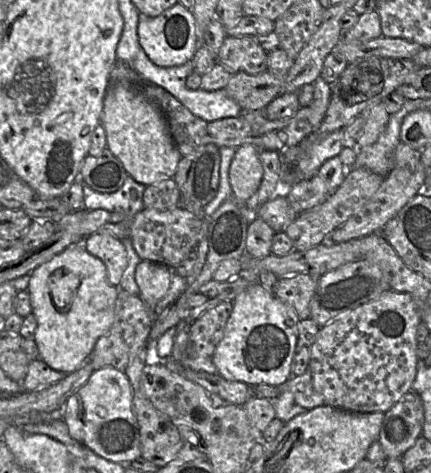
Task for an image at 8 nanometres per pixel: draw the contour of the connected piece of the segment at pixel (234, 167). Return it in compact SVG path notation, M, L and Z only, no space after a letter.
M249 143L237 147L229 169L230 186L236 198L239 201L250 198L257 191L262 176L258 148Z

